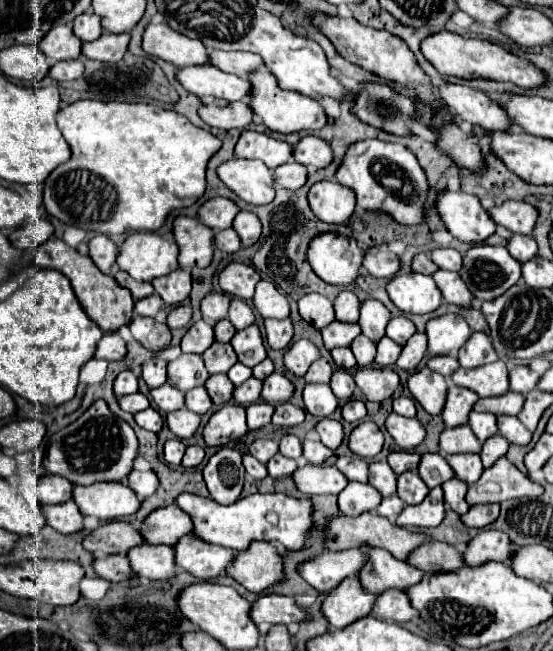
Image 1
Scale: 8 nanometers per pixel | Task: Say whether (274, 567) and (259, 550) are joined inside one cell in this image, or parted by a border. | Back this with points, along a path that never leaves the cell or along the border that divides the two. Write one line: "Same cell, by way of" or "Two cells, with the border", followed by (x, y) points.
Same cell, by way of (261, 563)

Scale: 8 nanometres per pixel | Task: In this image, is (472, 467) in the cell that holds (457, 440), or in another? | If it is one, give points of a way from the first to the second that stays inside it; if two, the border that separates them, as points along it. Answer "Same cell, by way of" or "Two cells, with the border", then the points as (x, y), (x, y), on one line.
Two cells, with the border (445, 457), (448, 454), (459, 453), (472, 453), (480, 455)

